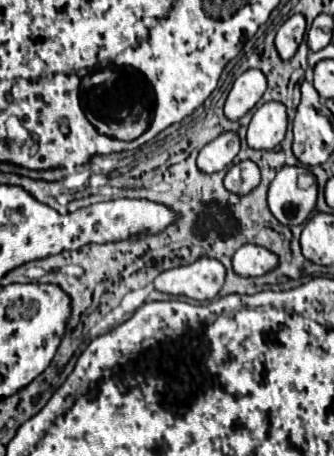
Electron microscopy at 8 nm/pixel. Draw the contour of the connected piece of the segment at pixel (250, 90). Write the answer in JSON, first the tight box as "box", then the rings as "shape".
{"box":[225,70,267,120],"shape":[[[247,70],[235,82],[225,102],[225,116],[229,120],[239,120],[245,116],[265,94],[267,78],[261,70]]]}

